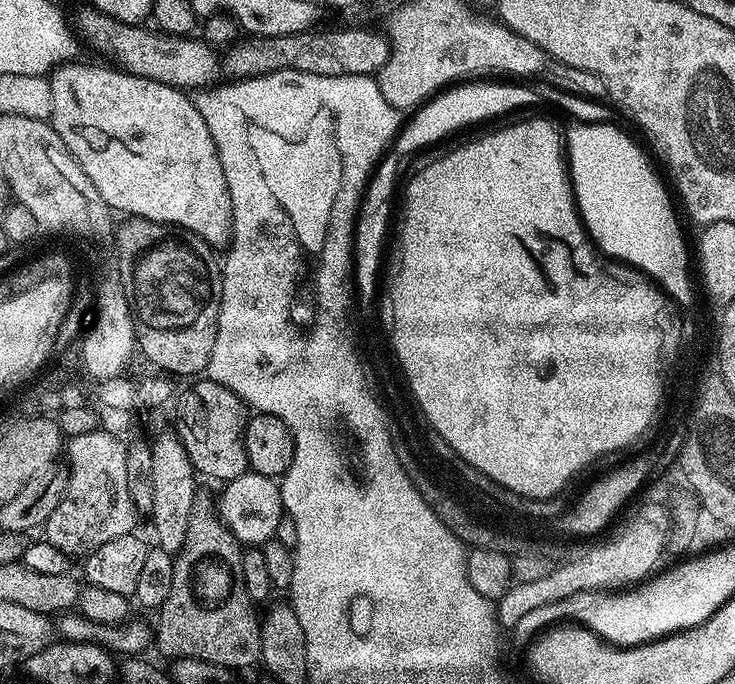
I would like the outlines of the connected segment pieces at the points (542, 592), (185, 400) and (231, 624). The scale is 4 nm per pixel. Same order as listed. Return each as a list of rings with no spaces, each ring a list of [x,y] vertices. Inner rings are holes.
[[[648,504],[645,508],[638,509],[625,524],[618,524],[611,529],[613,532],[609,540],[594,545],[589,552],[584,552],[557,568],[553,567],[534,582],[513,583],[507,594],[495,605],[501,629],[512,629],[524,615],[530,614],[530,610],[538,610],[538,606],[553,604],[579,592],[618,590],[625,581],[629,581],[633,586],[647,581],[650,576],[648,568],[651,568],[652,563],[661,561],[662,549],[669,536],[669,509],[664,509],[660,504]]]
[[[207,378],[197,379],[184,393],[177,395],[176,437],[182,442],[192,467],[201,477],[227,482],[249,471],[244,445],[246,405],[226,386]]]
[[[198,502],[190,514],[190,526],[186,542],[180,552],[174,556],[174,582],[170,586],[170,595],[158,609],[160,621],[154,624],[154,648],[169,661],[181,660],[184,656],[205,660],[211,664],[220,664],[223,668],[248,668],[260,659],[261,617],[254,609],[254,602],[246,594],[242,582],[242,558],[244,552],[236,535],[220,521],[215,507],[207,508],[204,502]]]

